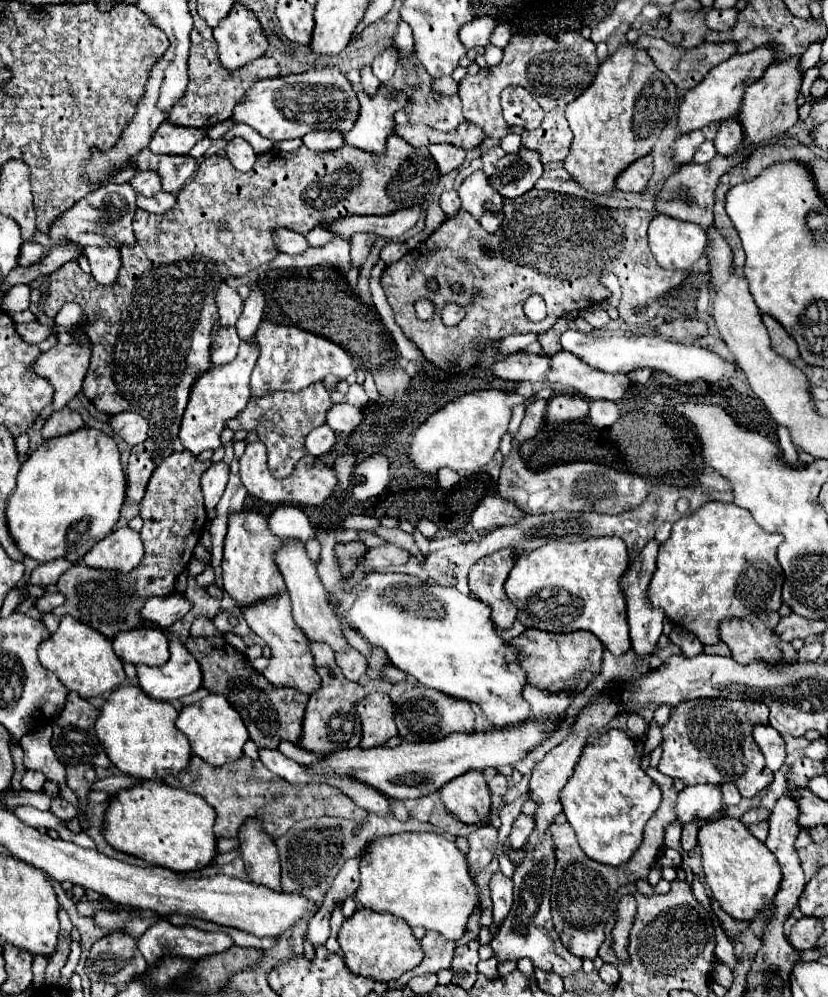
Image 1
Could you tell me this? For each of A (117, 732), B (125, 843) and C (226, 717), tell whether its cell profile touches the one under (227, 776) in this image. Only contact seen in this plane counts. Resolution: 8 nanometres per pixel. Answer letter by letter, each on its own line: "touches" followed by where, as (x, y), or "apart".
A: touches (184, 767)
B: touches (207, 803)
C: touches (213, 764)

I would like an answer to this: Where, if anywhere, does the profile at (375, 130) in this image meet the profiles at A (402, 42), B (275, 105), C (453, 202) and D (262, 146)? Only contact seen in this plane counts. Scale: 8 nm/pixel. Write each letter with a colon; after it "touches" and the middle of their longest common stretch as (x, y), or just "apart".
A: apart
B: touches (359, 110)
C: apart
D: apart

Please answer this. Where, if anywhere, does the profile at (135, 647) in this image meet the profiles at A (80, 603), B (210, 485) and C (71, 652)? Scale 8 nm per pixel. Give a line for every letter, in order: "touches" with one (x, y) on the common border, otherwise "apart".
A: touches (126, 630)
B: apart
C: touches (115, 654)

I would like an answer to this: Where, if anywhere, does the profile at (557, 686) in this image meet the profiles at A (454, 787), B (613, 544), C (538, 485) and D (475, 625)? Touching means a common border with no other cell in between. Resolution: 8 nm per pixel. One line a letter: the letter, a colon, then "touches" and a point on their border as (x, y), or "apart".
A: apart
B: touches (569, 632)
C: apart
D: touches (517, 663)

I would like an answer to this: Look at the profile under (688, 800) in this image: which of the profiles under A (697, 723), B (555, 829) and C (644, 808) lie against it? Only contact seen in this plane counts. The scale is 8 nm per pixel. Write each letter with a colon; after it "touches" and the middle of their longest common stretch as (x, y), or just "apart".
A: touches (703, 783)
B: touches (675, 806)
C: apart

